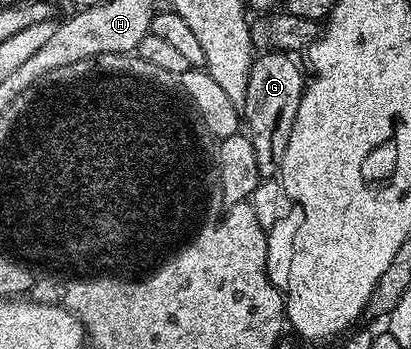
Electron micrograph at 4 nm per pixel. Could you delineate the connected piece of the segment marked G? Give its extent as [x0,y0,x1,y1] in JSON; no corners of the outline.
[240,52,304,179]

